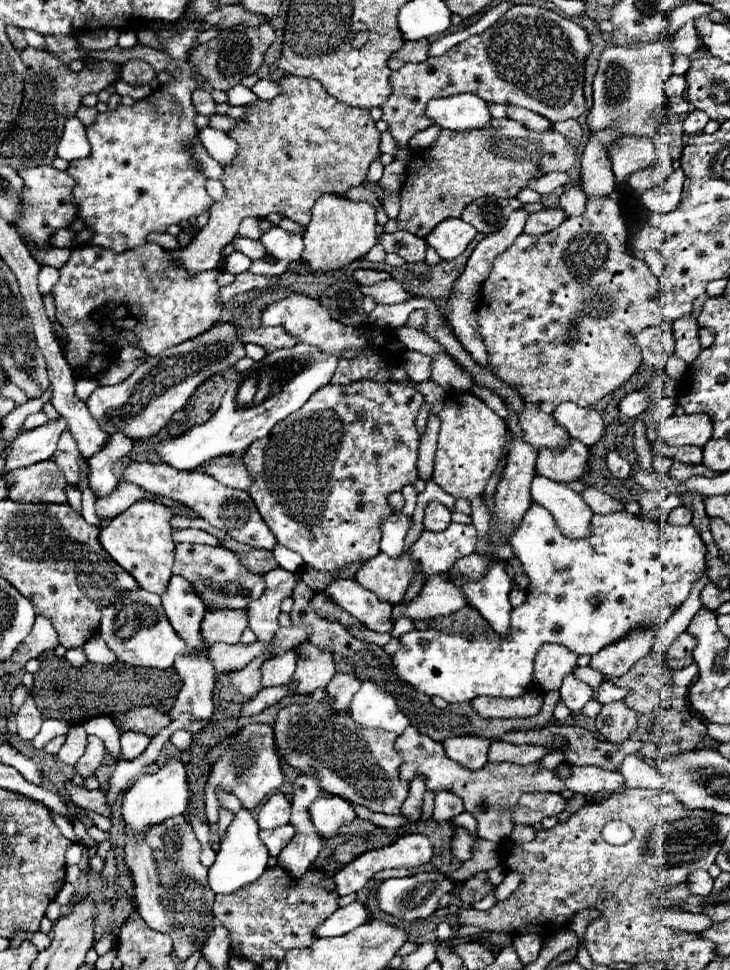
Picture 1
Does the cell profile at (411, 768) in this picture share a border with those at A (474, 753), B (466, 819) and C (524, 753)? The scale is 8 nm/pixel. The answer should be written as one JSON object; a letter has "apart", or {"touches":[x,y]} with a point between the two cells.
{"A":{"touches":[460,763]},"B":{"touches":[475,819]},"C":{"touches":[513,763]}}

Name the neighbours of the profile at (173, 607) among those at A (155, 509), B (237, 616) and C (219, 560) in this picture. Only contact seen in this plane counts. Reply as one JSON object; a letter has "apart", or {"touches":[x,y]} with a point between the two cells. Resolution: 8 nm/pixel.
{"A":{"touches":[167,585]},"B":{"touches":[199,628]},"C":{"touches":[191,586]}}

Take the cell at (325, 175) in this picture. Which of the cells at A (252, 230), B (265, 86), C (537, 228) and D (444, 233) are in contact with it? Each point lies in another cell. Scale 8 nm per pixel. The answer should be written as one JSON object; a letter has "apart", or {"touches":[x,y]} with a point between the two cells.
{"A":{"touches":[242,221]},"B":{"touches":[275,96]},"C":"apart","D":"apart"}

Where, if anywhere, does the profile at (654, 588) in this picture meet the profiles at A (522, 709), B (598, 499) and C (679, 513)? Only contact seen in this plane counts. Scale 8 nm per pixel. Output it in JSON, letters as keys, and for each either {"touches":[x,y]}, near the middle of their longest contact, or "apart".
{"A":{"touches":[500,696]},"B":{"touches":[609,513]},"C":{"touches":[680,525]}}

